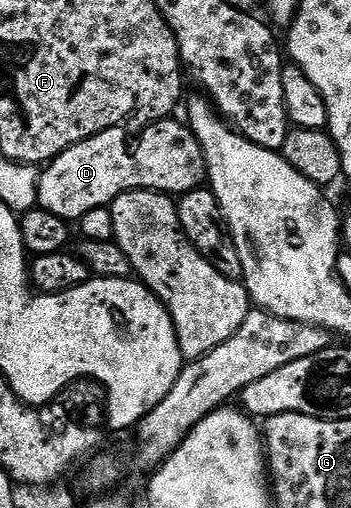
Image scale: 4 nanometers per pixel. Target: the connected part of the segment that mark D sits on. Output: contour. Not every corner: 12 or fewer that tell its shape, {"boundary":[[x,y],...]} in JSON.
{"boundary":[[188,123],[108,128],[41,172],[37,202],[67,222],[121,192],[202,187]]}

